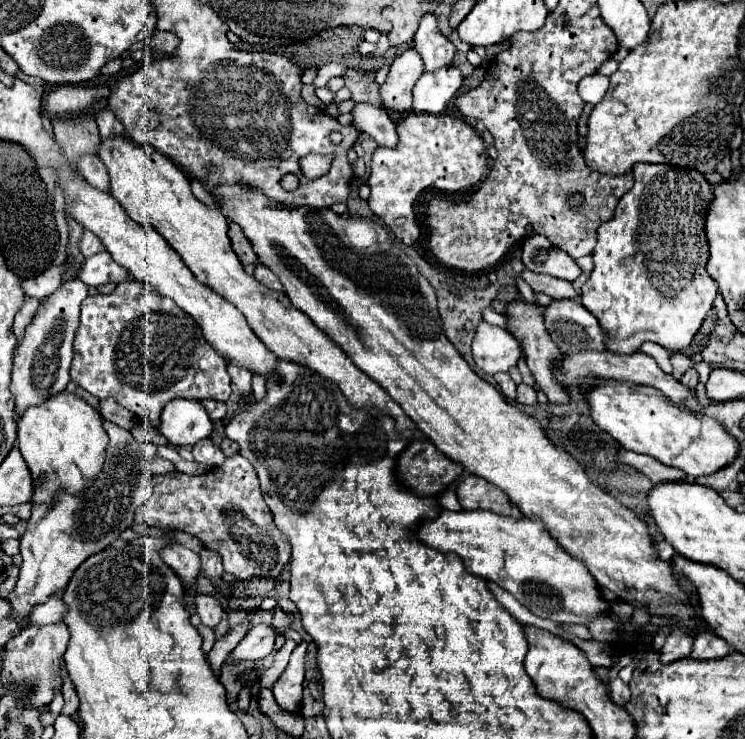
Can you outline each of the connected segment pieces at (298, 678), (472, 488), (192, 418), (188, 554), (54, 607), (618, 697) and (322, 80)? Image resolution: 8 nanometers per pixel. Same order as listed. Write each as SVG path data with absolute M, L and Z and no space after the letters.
M307 643L295 647L289 665L273 685L273 697L285 711L299 711L303 701L303 679L305 679L305 651Z
M465 475L457 483L457 497L461 507L467 511L487 509L487 511L509 515L509 517L521 517L519 507L511 503L507 493L503 493L499 487L475 475Z
M173 399L161 409L159 431L173 445L195 445L203 437L209 437L213 423L195 399Z
M173 543L161 549L161 557L189 587L197 585L197 577L201 575L201 561L197 553L185 549L183 545Z
M51 597L47 603L39 605L35 611L31 611L31 623L33 625L45 625L45 623L57 623L61 621L63 613L67 613L67 605L59 597Z
M615 677L615 679L609 681L609 695L611 695L611 699L613 699L617 705L621 705L621 707L631 699L629 685L623 683L619 677Z
M327 63L317 71L313 87L325 87L331 77L341 77L341 75L345 75L345 71L347 71L347 67L341 63Z

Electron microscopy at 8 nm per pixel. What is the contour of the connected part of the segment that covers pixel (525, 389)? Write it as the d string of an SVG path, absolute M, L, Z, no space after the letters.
M521 383L517 387L517 403L521 403L521 405L533 405L533 403L537 403L537 391L531 389L529 385Z

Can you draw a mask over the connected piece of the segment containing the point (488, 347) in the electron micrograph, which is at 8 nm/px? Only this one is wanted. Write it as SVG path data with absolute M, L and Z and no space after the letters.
M489 323L477 325L477 333L473 337L473 359L477 367L489 375L495 375L515 367L519 357L521 345L507 329Z

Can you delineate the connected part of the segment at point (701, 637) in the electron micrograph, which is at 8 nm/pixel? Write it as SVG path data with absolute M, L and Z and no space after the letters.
M701 631L693 641L693 651L689 657L707 661L707 659L719 659L727 653L729 653L729 645L721 637L713 635L711 631Z

